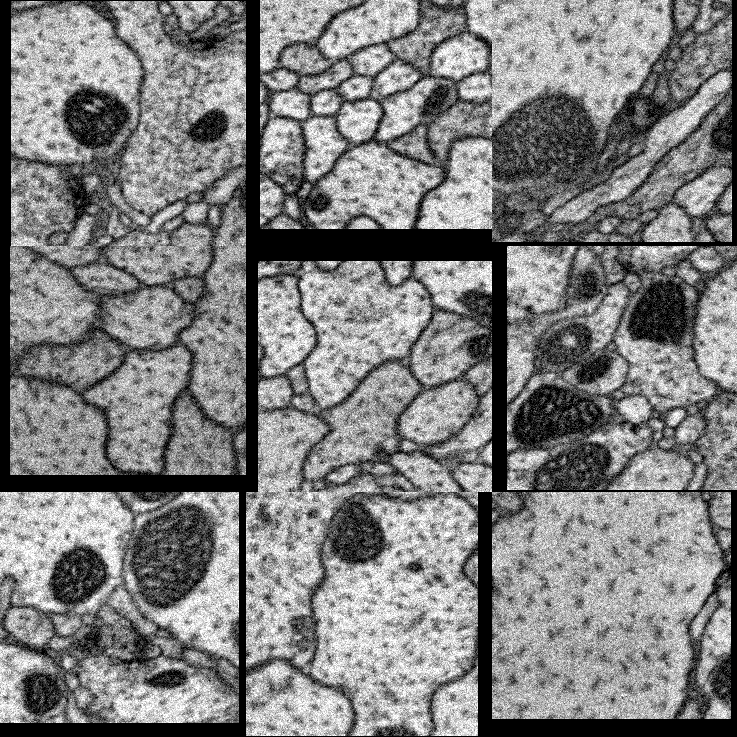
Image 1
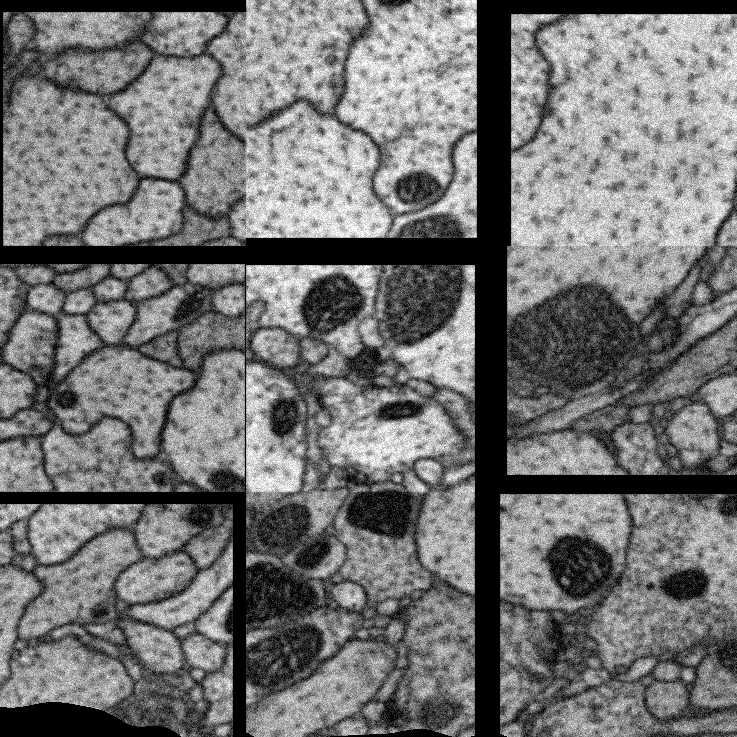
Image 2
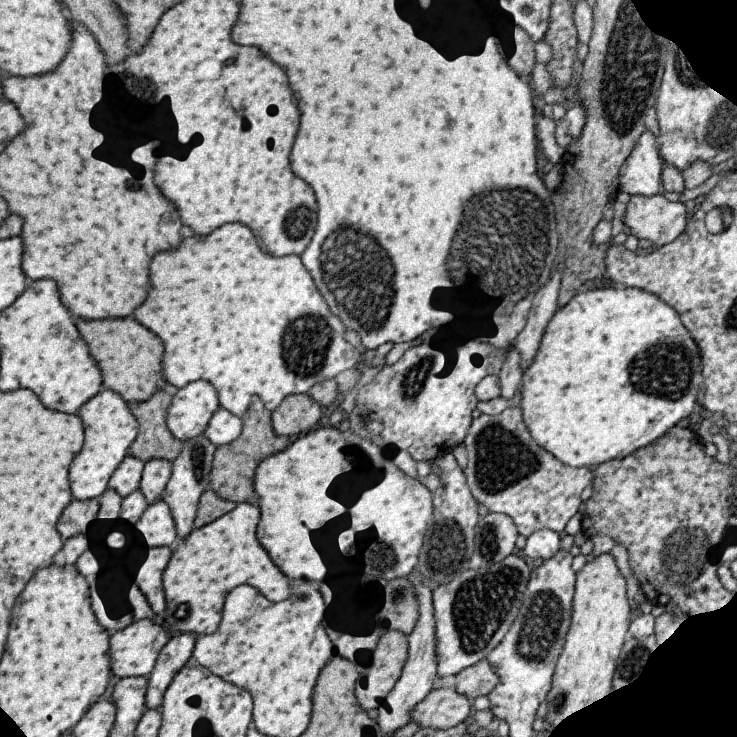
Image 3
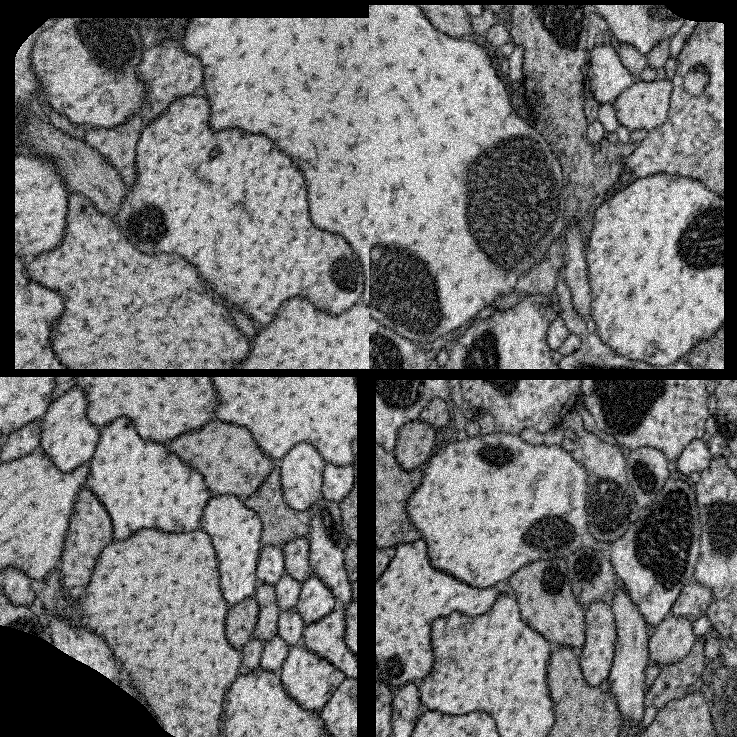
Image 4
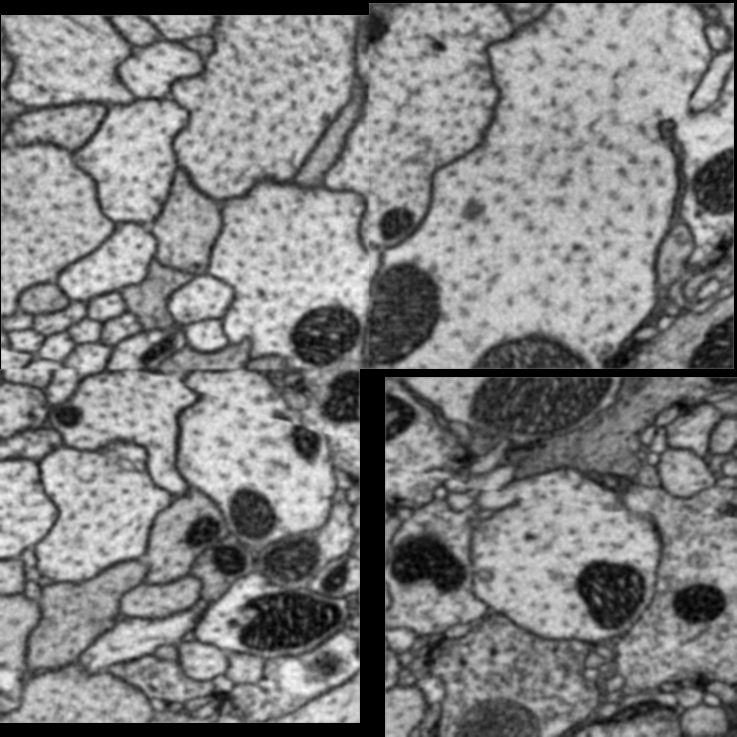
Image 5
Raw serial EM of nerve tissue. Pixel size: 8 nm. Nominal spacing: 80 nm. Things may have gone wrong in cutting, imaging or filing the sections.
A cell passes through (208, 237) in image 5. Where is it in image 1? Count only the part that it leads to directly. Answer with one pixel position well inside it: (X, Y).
(192, 436)

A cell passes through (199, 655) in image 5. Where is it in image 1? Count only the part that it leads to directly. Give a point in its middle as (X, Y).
(434, 482)

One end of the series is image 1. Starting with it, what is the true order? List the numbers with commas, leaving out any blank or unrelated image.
1, 2, 3, 4, 5

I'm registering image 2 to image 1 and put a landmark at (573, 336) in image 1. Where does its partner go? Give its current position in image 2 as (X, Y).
(292, 516)

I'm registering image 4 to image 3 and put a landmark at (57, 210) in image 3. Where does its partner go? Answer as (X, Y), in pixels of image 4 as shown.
(118, 362)

